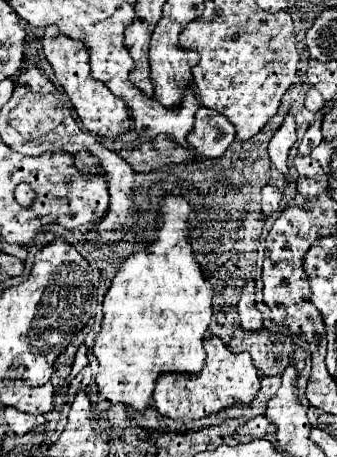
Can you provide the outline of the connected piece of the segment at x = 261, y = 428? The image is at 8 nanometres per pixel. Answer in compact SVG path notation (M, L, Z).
M257 416L255 420L249 420L247 426L243 426L243 428L245 428L247 434L251 434L251 436L259 436L259 438L275 430L275 426L273 426L265 416Z

